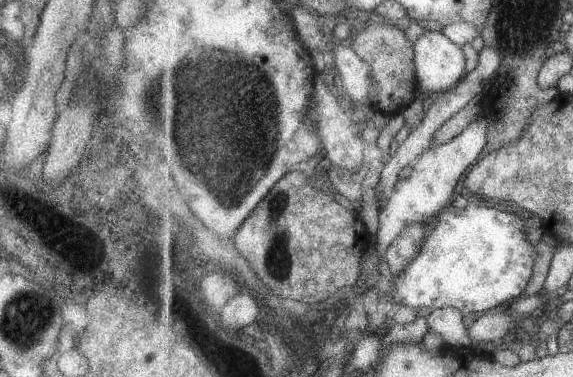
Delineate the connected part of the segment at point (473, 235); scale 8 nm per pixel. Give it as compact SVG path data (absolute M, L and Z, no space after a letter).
M478 199L472 201L468 208L460 208L456 204L446 206L446 210L438 217L436 228L426 237L420 258L412 262L404 274L394 276L391 283L384 289L392 289L388 296L393 302L405 304L412 309L426 308L442 309L454 307L464 314L501 309L506 302L516 301L530 286L534 276L536 258L540 256L536 245L528 241L524 217L494 206L485 206Z

